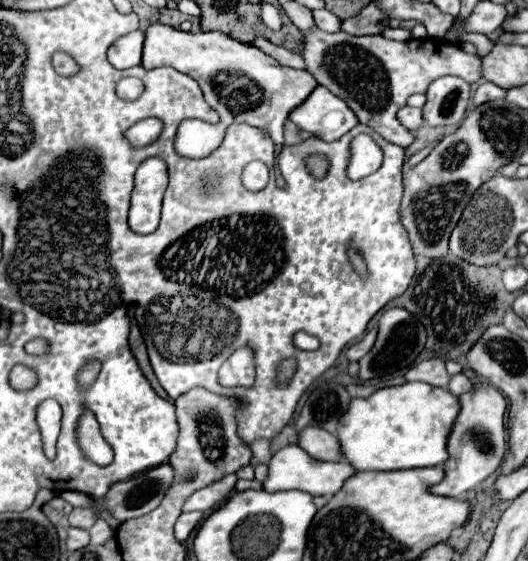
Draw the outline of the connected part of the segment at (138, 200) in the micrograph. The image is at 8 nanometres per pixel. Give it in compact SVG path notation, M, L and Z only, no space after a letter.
M146 159L136 171L136 185L130 199L130 227L144 235L152 233L160 221L160 205L168 181L162 159Z

